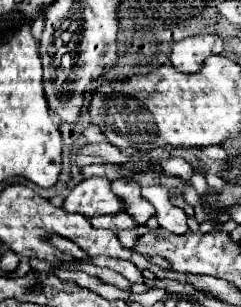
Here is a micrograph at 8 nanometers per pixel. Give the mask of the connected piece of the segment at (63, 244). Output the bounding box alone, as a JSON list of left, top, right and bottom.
[52,237,90,263]

